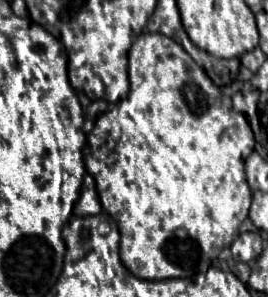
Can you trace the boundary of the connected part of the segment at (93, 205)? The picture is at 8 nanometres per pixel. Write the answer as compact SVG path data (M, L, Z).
M93 187L83 189L77 205L73 207L73 213L77 217L87 217L87 215L99 215L101 213L101 205L99 205L99 197L97 191Z

